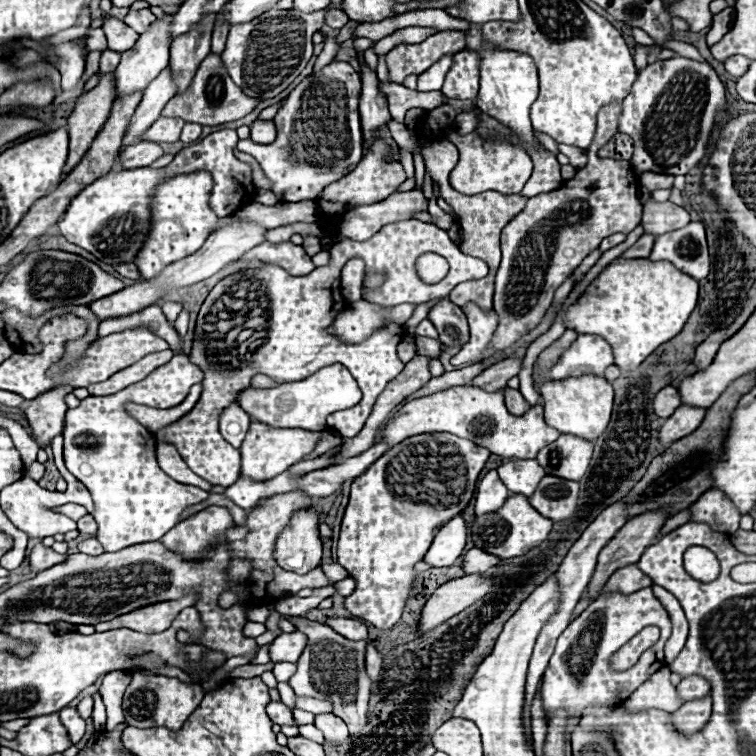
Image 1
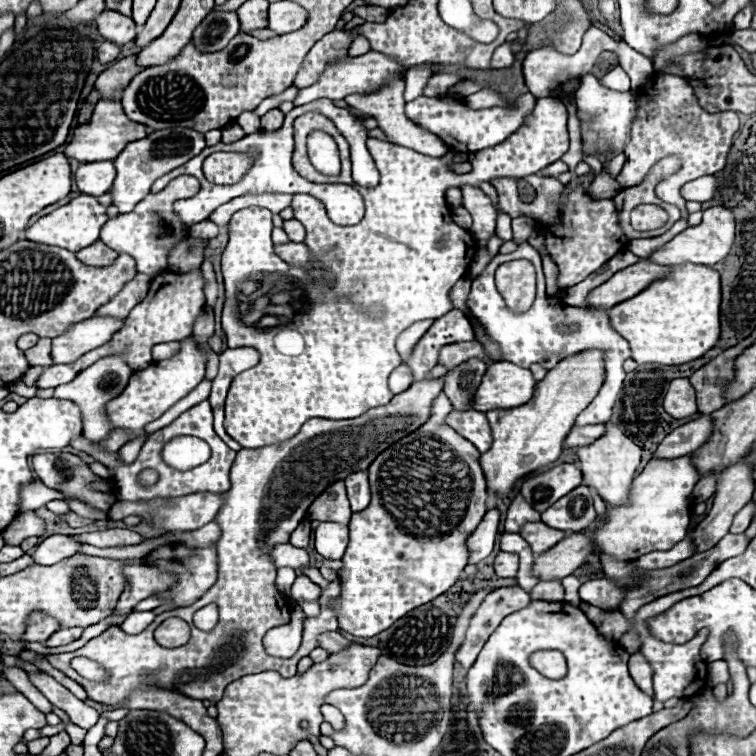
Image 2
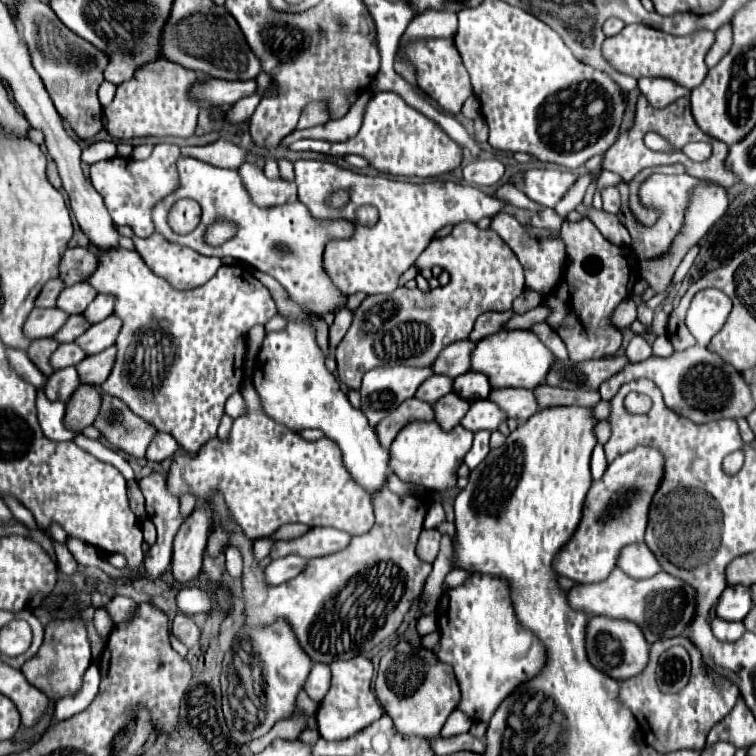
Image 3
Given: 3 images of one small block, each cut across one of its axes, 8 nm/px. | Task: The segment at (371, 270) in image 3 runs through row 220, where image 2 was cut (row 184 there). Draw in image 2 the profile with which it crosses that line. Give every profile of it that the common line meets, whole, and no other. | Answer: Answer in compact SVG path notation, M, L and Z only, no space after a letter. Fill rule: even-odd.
M538 98L536 100L536 108L534 112L530 114L530 118L526 120L526 124L514 132L510 138L508 138L508 144L502 142L492 148L485 148L475 153L475 158L470 160L468 154L454 154L454 152L448 152L446 156L442 158L430 158L430 156L424 156L424 154L418 154L414 150L406 150L402 146L394 146L392 142L382 142L378 138L368 138L368 150L372 152L374 156L374 162L376 162L376 168L380 170L380 182L378 186L374 188L362 188L358 186L358 192L364 196L364 204L366 204L366 214L364 218L356 224L356 226L338 226L334 222L328 220L326 216L326 210L324 210L324 204L320 200L316 200L314 196L306 196L306 194L296 194L294 200L292 200L292 210L294 210L294 218L300 220L306 228L306 240L304 244L312 250L312 254L322 260L324 268L334 272L336 276L336 284L332 288L318 288L316 284L312 284L310 276L302 270L302 268L296 268L296 266L290 266L283 260L278 258L274 253L274 244L272 242L272 212L266 210L266 208L258 208L258 206L250 206L246 210L238 210L238 214L232 216L230 224L228 224L228 230L230 230L230 240L228 240L228 246L224 250L224 258L222 258L222 266L224 266L224 286L226 286L226 302L224 302L224 310L222 310L222 332L226 336L226 346L228 348L242 348L242 346L252 346L260 352L260 362L252 368L252 370L246 370L242 374L238 374L234 380L232 380L232 386L228 390L228 398L226 398L226 420L224 420L224 428L226 432L238 442L242 444L242 448L262 448L262 446L268 446L268 444L274 444L274 442L284 442L288 438L292 438L300 426L304 422L308 422L310 418L328 418L328 420L350 420L350 418L358 418L360 414L364 414L366 410L370 408L376 408L376 406L384 406L392 400L392 392L388 390L388 376L390 372L402 364L398 352L396 352L396 338L402 330L406 330L406 326L412 326L414 322L420 322L422 318L440 318L442 314L446 314L452 304L450 304L450 298L448 298L448 292L450 288L466 274L470 262L477 251L477 241L473 235L464 228L456 226L454 220L452 220L452 214L450 214L450 208L446 204L446 198L444 198L444 192L450 188L450 186L464 186L464 184L472 184L472 186L479 187L482 182L490 182L492 178L502 177L514 177L522 178L522 176L528 176L528 174L536 174L540 172L542 168L550 166L552 162L560 160L566 152L568 152L568 130L566 130L566 122L568 122L568 112L566 112L566 106L558 100L558 98ZM470 160L473 167L472 172L468 174L454 174L448 170L448 164L450 162L466 162ZM370 304L382 304L386 314L384 318L378 318L378 320L370 320L368 316L364 316L364 308L370 306ZM262 316L274 316L278 320L276 326L272 328L254 328L248 322L258 322Z

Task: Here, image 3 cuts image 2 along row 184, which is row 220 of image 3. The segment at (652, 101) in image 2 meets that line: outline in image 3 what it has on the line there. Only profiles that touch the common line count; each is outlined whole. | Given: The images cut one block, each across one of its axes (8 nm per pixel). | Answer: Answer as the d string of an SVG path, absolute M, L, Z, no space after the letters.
M650 174L642 186L640 186L640 192L646 192L646 198L644 198L644 204L648 208L654 208L660 212L658 216L658 222L652 226L652 228L646 228L642 226L630 212L628 208L628 186L626 184L620 184L618 190L622 194L622 210L620 210L620 222L628 228L628 232L632 234L632 248L638 256L638 260L648 260L648 258L656 258L660 254L664 254L672 240L676 238L676 234L680 232L682 224L684 224L684 208L688 204L688 190L696 184L698 180L688 176L688 174L680 174L680 176L666 176L666 174Z

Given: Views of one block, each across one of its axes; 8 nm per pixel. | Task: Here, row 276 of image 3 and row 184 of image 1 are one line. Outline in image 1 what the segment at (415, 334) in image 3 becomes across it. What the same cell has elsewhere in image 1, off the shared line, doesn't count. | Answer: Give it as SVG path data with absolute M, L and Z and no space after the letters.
M426 112L418 118L416 130L420 136L424 136L428 140L446 138L452 144L456 144L456 148L460 152L460 160L450 174L450 184L454 190L458 190L464 196L474 196L474 194L480 194L486 190L496 190L500 194L518 194L532 174L530 156L522 150L522 146L514 146L508 136L502 138L498 134L492 134L490 138L484 140L476 132L458 134L456 126L452 126L452 124L450 126L438 126L438 122L430 122L430 112Z

